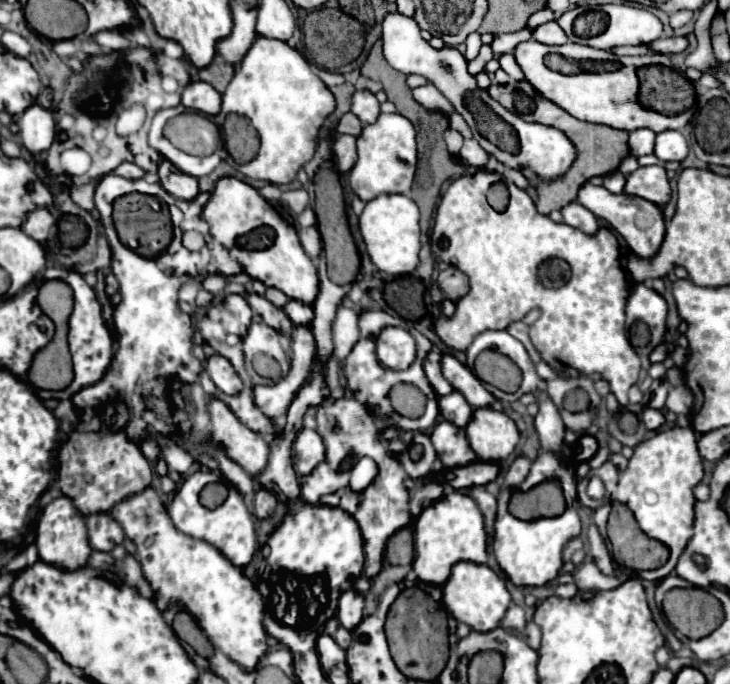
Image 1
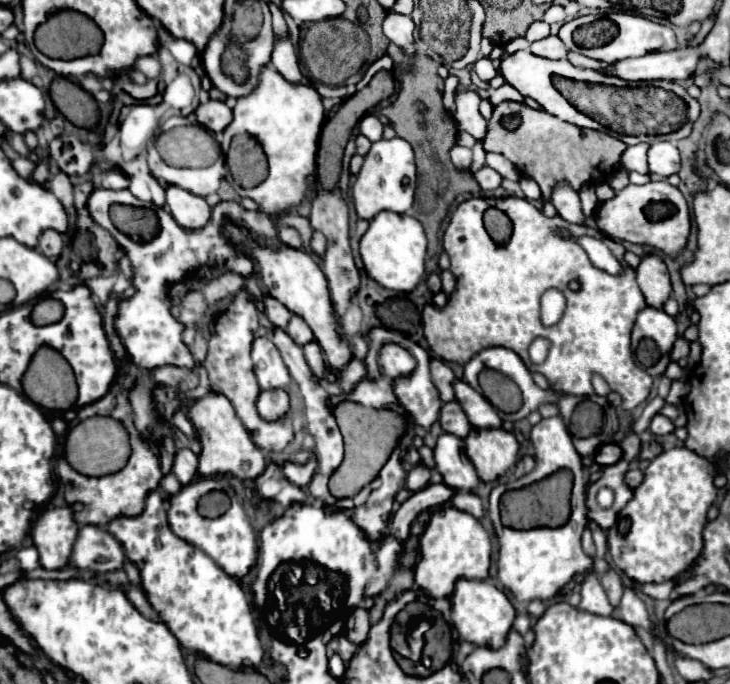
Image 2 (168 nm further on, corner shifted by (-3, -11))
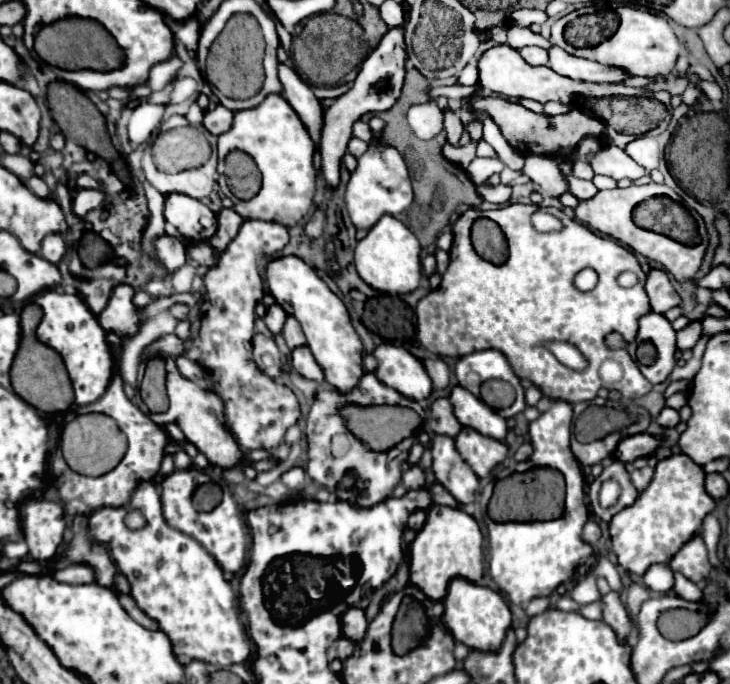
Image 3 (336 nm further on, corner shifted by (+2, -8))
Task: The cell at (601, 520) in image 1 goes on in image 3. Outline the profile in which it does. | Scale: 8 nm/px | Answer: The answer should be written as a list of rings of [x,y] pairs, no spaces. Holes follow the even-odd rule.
[[[672,455],[656,465],[654,479],[632,507],[622,509],[610,521],[612,551],[618,563],[638,575],[654,563],[670,563],[678,549],[702,527],[702,519],[714,509],[714,499],[704,489],[704,471],[688,455]]]

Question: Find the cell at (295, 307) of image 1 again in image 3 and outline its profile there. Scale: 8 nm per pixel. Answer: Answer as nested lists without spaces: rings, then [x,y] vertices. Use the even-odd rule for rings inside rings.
[[[288,315],[286,323],[284,323],[282,337],[286,339],[286,345],[288,345],[290,349],[296,349],[296,347],[306,345],[306,337],[304,337],[304,333],[302,333],[302,329],[300,329],[300,323],[298,323],[292,315]]]

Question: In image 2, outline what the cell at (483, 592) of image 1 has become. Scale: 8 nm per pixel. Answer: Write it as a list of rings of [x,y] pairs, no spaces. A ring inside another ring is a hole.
[[[461,578],[455,584],[455,592],[451,596],[451,624],[457,628],[459,636],[475,646],[501,648],[507,632],[515,620],[515,608],[495,584],[487,580],[467,580]]]

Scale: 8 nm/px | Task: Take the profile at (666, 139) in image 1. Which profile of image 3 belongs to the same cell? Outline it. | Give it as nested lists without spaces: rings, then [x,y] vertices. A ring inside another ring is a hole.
[[[650,135],[636,137],[628,145],[622,147],[638,165],[642,165],[646,171],[652,171],[658,167],[658,161],[662,159],[662,151],[658,147],[658,141]]]

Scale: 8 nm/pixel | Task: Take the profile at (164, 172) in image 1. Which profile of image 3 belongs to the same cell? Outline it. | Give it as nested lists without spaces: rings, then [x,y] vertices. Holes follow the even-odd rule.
[[[168,195],[164,215],[188,241],[208,241],[218,229],[216,215],[202,201],[188,195]]]

